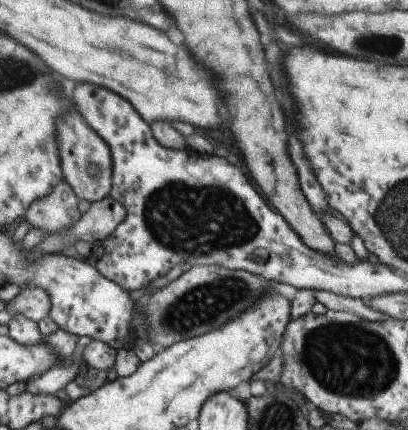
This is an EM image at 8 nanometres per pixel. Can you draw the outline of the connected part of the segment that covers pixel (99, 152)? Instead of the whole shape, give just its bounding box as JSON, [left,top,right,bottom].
[56,112,112,206]

